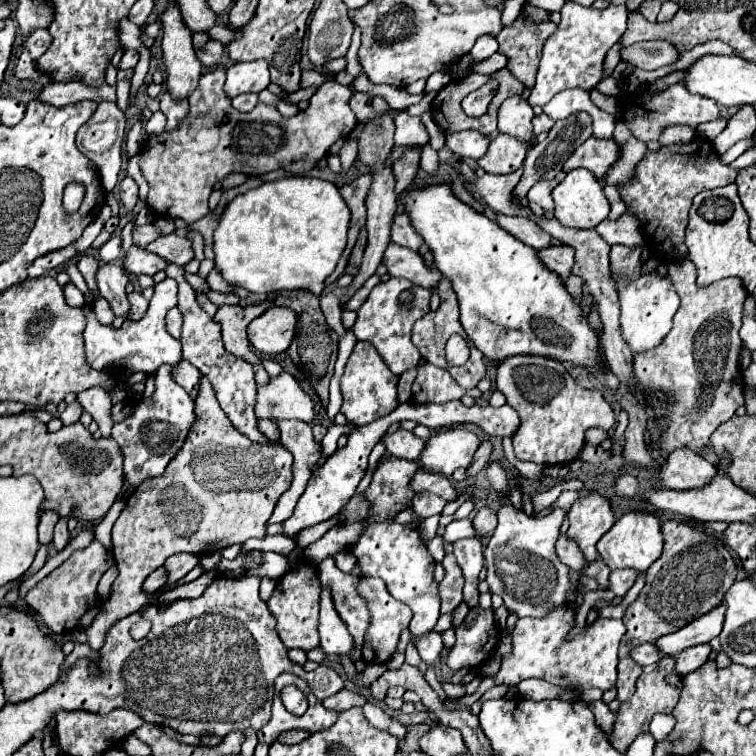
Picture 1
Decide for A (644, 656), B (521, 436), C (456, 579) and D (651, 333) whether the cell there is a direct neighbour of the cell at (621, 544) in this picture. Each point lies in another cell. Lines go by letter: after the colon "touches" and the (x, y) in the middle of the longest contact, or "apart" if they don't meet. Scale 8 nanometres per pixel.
A: apart
B: apart
C: apart
D: apart

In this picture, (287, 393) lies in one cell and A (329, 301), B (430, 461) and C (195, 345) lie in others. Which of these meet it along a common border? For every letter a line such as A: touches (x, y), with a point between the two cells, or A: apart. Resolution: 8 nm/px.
A: apart
B: apart
C: touches (254, 403)

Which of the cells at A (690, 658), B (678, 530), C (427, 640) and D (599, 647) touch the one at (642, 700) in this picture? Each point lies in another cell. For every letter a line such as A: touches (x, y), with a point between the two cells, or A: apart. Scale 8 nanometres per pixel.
A: touches (673, 665)
B: touches (634, 691)
C: apart
D: apart

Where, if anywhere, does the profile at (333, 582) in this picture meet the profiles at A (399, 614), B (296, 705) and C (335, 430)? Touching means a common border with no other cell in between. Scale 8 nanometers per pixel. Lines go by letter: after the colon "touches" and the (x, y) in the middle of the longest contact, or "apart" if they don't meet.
A: touches (368, 614)
B: apart
C: apart

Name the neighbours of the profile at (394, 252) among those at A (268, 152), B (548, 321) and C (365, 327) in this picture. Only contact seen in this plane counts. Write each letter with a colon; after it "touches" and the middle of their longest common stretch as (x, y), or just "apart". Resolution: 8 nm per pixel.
A: apart
B: touches (438, 269)
C: touches (412, 282)

